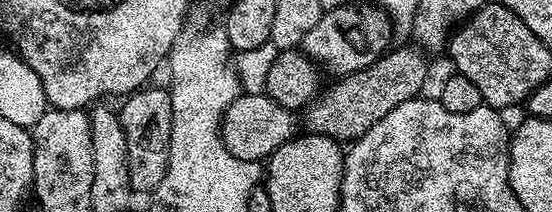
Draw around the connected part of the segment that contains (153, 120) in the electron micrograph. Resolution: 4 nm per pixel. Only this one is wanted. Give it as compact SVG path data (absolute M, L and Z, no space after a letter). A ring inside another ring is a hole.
M147 85L133 92L119 109L121 124L127 137L128 177L134 192L151 193L163 181L170 157L170 133L173 120L173 102L166 88Z

